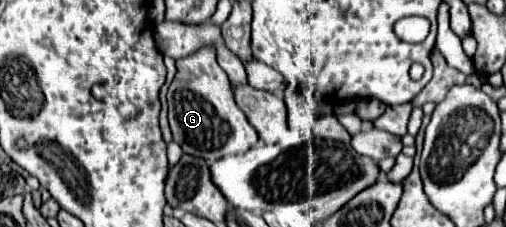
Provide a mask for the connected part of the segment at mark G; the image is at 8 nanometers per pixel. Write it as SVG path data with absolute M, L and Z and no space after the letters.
M206 45L194 55L176 61L176 77L168 87L168 121L174 141L184 153L206 161L246 153L258 143L258 133L238 109L226 71L216 61L216 47Z

